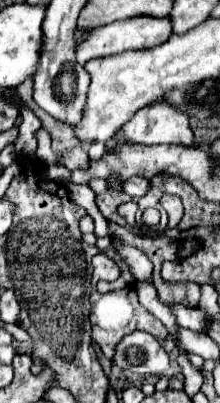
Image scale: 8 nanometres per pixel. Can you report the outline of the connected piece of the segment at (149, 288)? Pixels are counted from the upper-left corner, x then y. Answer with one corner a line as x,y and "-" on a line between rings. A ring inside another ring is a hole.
147,282
136,283
136,290
139,302
156,318
158,318
167,329
172,339
176,339
177,324
176,317
171,313
170,309
163,305
157,294
157,290
153,284

